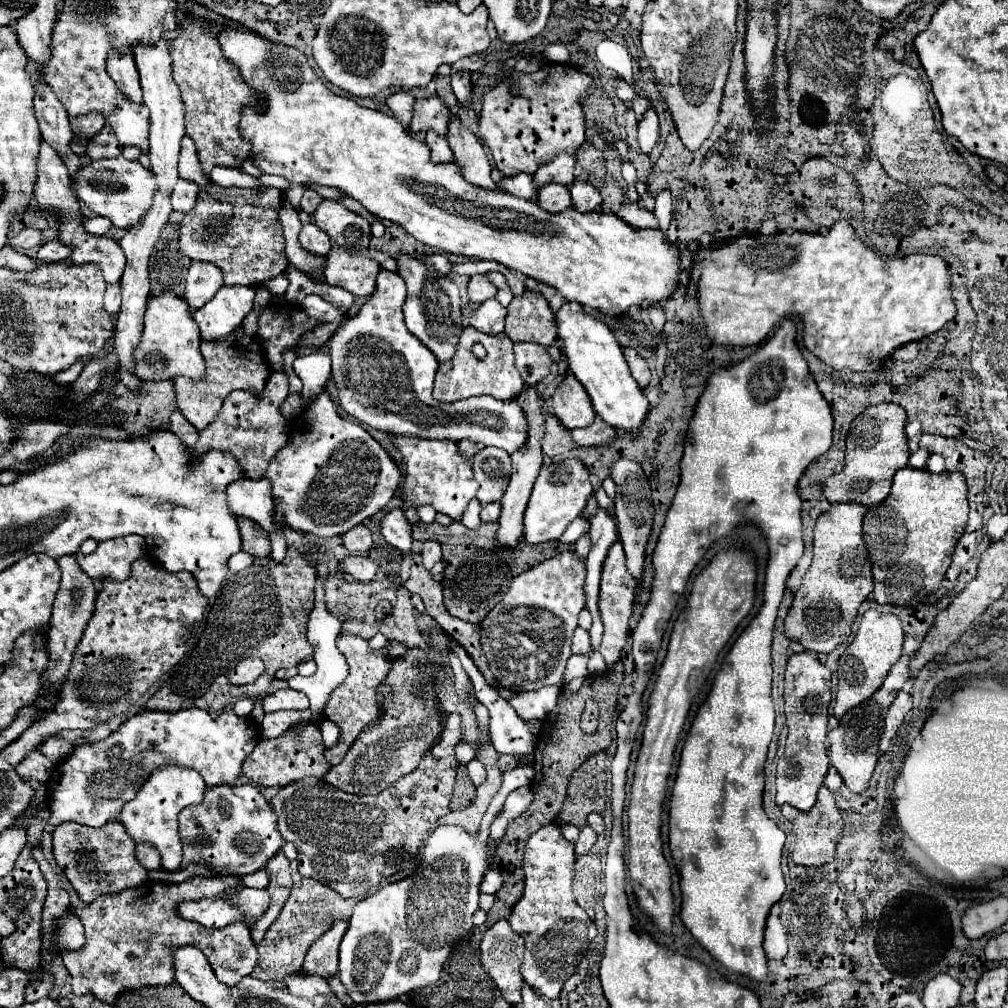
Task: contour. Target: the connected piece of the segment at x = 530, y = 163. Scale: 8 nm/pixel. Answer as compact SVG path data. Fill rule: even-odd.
M545 63L539 71L533 73L519 73L513 69L509 73L499 73L495 87L483 97L483 109L479 115L479 137L487 145L495 167L505 177L513 177L517 173L533 175L537 167L549 163L561 153L575 155L577 149L585 143L585 113L581 107L581 95L589 91L591 85L595 85L593 75L561 63ZM513 87L519 87L519 95L511 93Z

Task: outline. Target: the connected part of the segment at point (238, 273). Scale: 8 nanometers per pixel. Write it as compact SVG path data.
M211 181L207 189L199 191L195 209L181 221L181 253L191 261L207 261L217 265L223 271L225 285L229 287L257 287L259 283L281 275L287 267L285 237L279 221L281 203L283 195L275 187L256 191L225 188Z

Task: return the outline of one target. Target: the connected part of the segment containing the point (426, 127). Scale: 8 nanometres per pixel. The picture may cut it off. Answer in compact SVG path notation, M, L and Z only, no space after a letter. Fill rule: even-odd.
M427 97L427 99L417 99L415 101L415 111L413 111L413 121L409 125L411 133L419 131L435 131L437 135L445 137L449 121L453 119L451 107L441 99L441 97Z

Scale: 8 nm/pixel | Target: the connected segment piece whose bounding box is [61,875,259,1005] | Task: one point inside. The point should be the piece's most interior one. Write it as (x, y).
(130, 937)

